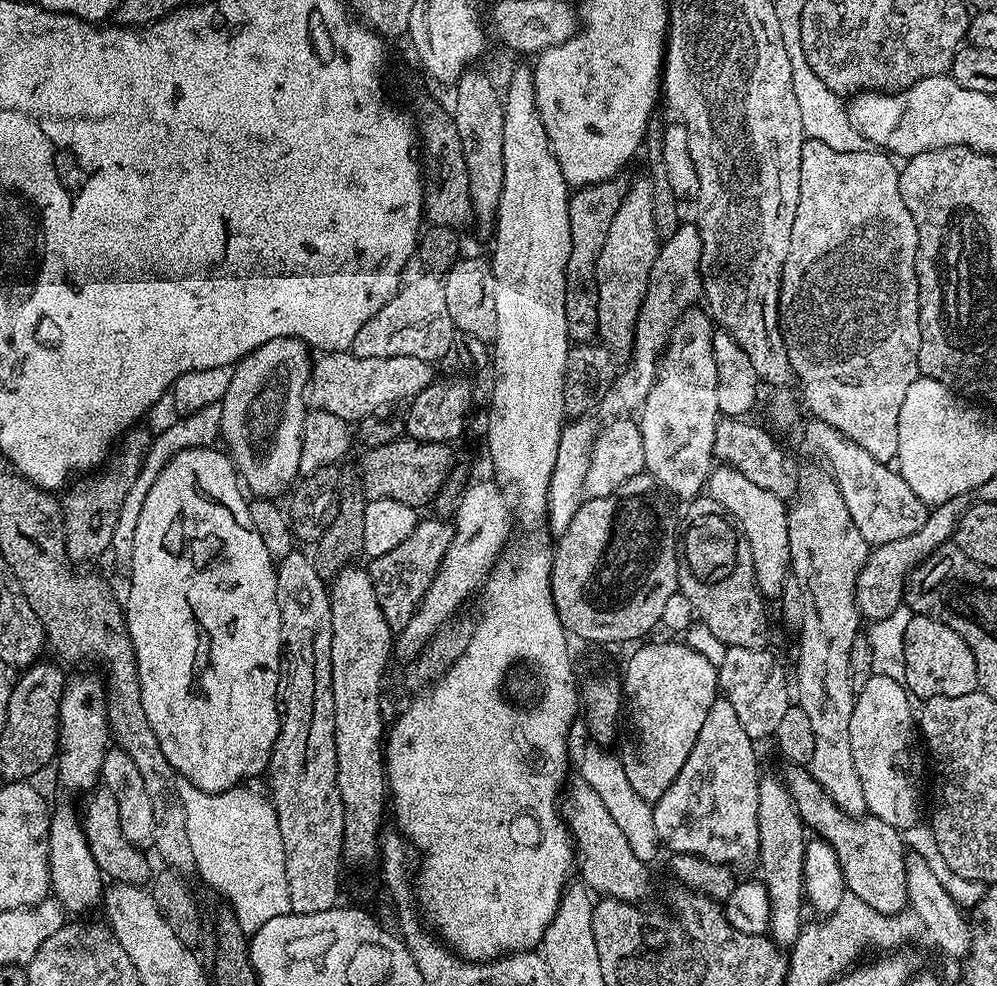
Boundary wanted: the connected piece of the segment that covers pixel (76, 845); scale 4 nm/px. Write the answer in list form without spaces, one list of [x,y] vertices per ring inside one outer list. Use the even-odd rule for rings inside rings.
[[[72,808],[55,809],[50,822],[50,838],[48,839],[48,865],[52,886],[51,895],[59,900],[60,905],[69,913],[84,912],[101,903],[106,892],[106,880],[102,875],[98,862],[94,862],[94,854],[90,854],[88,839],[84,833],[81,817]]]

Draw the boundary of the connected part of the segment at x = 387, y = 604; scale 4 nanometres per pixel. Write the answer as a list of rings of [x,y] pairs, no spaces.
[[[417,519],[410,538],[406,538],[406,542],[402,542],[402,546],[390,550],[390,554],[382,554],[371,561],[370,575],[374,582],[374,594],[378,594],[378,606],[382,606],[382,618],[386,618],[386,622],[391,626],[393,633],[398,633],[404,629],[406,622],[410,622],[414,610],[422,602],[422,598],[426,594],[430,582],[436,577],[436,571],[440,569],[443,556],[451,544],[452,533],[453,525],[448,520]]]

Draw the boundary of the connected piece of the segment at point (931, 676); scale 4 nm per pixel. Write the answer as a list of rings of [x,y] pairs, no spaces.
[[[914,614],[910,618],[904,635],[904,665],[904,684],[909,693],[921,701],[935,696],[958,698],[962,694],[975,692],[980,687],[978,670],[974,654],[970,654],[970,646],[966,646],[964,639],[954,634],[950,626],[929,616]]]

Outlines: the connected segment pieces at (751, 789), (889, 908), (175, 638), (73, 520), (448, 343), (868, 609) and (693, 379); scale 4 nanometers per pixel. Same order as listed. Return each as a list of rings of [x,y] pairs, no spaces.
[[[717,698],[686,766],[653,807],[657,838],[673,853],[700,857],[716,865],[748,864],[760,855],[758,842],[757,745],[746,734],[734,706]]]
[[[791,767],[784,781],[788,786],[795,806],[799,810],[807,829],[812,829],[819,839],[827,841],[835,850],[843,871],[845,887],[878,914],[892,916],[908,904],[908,884],[905,874],[906,846],[899,829],[882,821],[877,816],[865,818],[849,816],[841,811],[829,796],[822,791],[820,784],[804,768]]]
[[[219,447],[183,449],[168,460],[168,464],[154,481],[146,494],[142,514],[134,533],[134,544],[130,567],[132,581],[128,584],[126,619],[129,638],[137,660],[138,678],[141,682],[142,705],[146,710],[150,726],[157,735],[158,743],[166,760],[177,777],[189,780],[194,786],[206,792],[222,792],[243,785],[251,776],[256,776],[268,767],[272,748],[280,733],[281,709],[278,707],[276,691],[282,688],[282,637],[280,635],[280,611],[276,597],[277,565],[270,550],[262,543],[254,522],[250,522],[249,497],[242,487],[242,481],[232,465],[227,451]]]
[[[140,426],[125,432],[119,441],[120,453],[117,456],[115,453],[107,461],[106,466],[101,467],[95,474],[88,474],[77,479],[63,493],[65,496],[59,497],[60,512],[64,515],[64,545],[66,554],[73,565],[88,564],[91,560],[98,559],[104,551],[107,553],[111,549],[116,517],[122,510],[122,504],[130,491],[130,486],[138,478],[145,452],[152,443],[153,437],[152,432],[143,432]]]
[[[421,274],[412,281],[405,283],[396,296],[383,310],[366,322],[362,330],[354,338],[350,349],[352,355],[365,360],[366,358],[418,358],[429,362],[437,362],[452,351],[452,340],[456,337],[457,331],[452,325],[450,309],[446,306],[446,290],[444,281],[439,275]]]
[[[955,496],[946,502],[935,505],[929,511],[926,522],[918,530],[914,530],[914,534],[910,534],[901,540],[894,542],[886,542],[885,544],[877,544],[868,553],[868,557],[864,560],[864,564],[860,568],[860,572],[856,575],[856,602],[858,605],[858,612],[865,621],[875,622],[878,620],[887,620],[890,614],[894,614],[896,608],[901,607],[908,577],[916,567],[920,565],[937,548],[949,543],[956,535],[956,527],[960,521],[960,516],[966,509],[968,509],[969,501],[962,496]]]
[[[689,310],[677,320],[668,347],[660,357],[654,386],[648,397],[644,399],[643,408],[638,412],[647,475],[651,476],[665,493],[673,492],[680,500],[694,499],[703,490],[704,483],[711,474],[712,464],[714,465],[712,454],[714,430],[716,421],[722,416],[722,406],[718,402],[718,366],[714,362],[712,349],[714,324],[707,311],[696,311]]]

